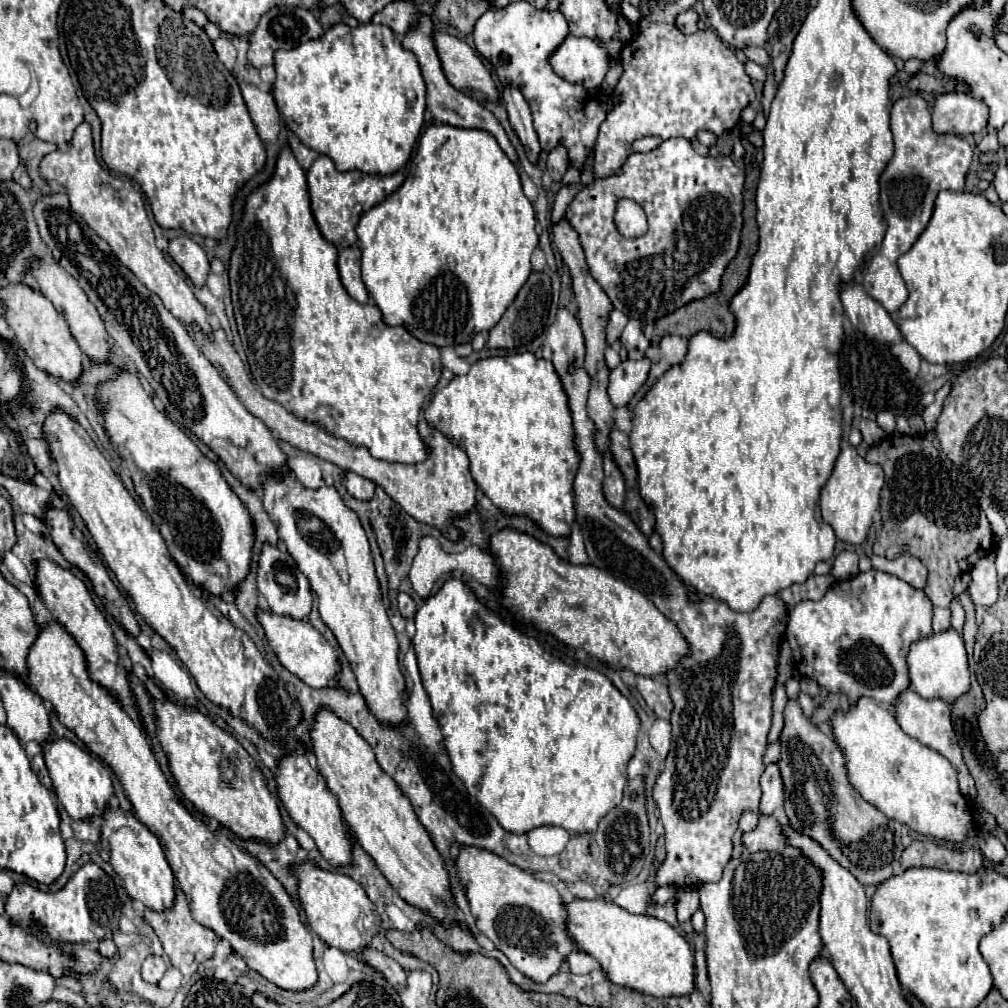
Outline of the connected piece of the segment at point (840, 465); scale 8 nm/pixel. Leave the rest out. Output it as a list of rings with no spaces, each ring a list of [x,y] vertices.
[[[843,447],[829,481],[821,489],[819,507],[823,521],[833,527],[835,535],[841,541],[851,545],[863,543],[873,523],[873,513],[879,509],[881,487],[883,487],[883,469],[879,465],[867,463],[863,457],[857,455],[853,447]]]

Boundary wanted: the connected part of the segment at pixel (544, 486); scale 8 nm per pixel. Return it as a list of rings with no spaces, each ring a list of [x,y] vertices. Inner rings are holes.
[[[533,353],[479,359],[471,365],[469,373],[457,375],[447,387],[435,393],[425,417],[455,445],[461,445],[467,451],[471,475],[495,507],[509,515],[527,515],[553,537],[571,535],[571,525],[575,523],[573,479],[581,457],[575,449],[575,429],[567,393],[551,361],[539,359]]]

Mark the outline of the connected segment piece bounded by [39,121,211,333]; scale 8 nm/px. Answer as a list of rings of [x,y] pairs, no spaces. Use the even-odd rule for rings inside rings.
[[[87,121],[75,129],[73,139],[65,151],[55,149],[39,161],[39,175],[47,181],[51,193],[67,193],[73,213],[77,213],[101,239],[111,245],[111,251],[119,257],[119,261],[123,261],[123,265],[127,265],[139,277],[139,281],[143,281],[155,295],[159,295],[165,307],[177,319],[181,319],[185,325],[195,321],[199,327],[203,327],[205,333],[211,331],[205,307],[195,299],[187,281],[155,247],[153,227],[149,223],[141,193],[131,185],[131,181],[109,175],[107,169],[97,163],[91,125]]]

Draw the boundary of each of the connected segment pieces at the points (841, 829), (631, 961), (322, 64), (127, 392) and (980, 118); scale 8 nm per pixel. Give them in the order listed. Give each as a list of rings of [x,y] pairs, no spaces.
[[[789,701],[785,707],[779,767],[785,783],[785,813],[793,829],[819,841],[863,885],[877,885],[893,875],[891,867],[903,853],[901,823],[885,817],[859,795],[847,779],[845,755],[829,735],[803,715],[797,701]]]
[[[573,899],[565,903],[567,909],[567,933],[577,943],[579,949],[583,949],[587,955],[591,955],[603,969],[605,977],[615,983],[629,989],[635,989],[645,995],[653,997],[677,997],[677,995],[689,995],[693,991],[693,975],[695,975],[695,957],[685,941],[683,935],[679,935],[669,923],[653,917],[653,915],[633,915],[613,901],[607,899]]]
[[[345,23],[333,25],[317,41],[311,39],[289,51],[275,51],[275,69],[275,103],[303,145],[331,157],[335,167],[343,171],[357,169],[367,175],[391,175],[407,163],[423,127],[425,81],[417,57],[401,47],[401,41],[387,25],[369,23],[357,29]]]
[[[121,371],[117,379],[107,379],[97,387],[99,407],[103,411],[103,427],[111,443],[115,443],[117,453],[125,459],[127,469],[133,473],[135,493],[141,497],[145,509],[149,511],[155,527],[163,535],[171,557],[177,561],[183,573],[207,589],[211,595],[221,595],[223,591],[233,591],[247,575],[251,563],[253,547],[253,525],[245,505],[231,491],[223,479],[219,467],[207,459],[199,447],[163,413],[159,411],[151,397],[145,393],[139,375]]]
[[[945,93],[933,107],[933,125],[937,133],[967,135],[981,133],[987,127],[989,107],[969,93]]]

